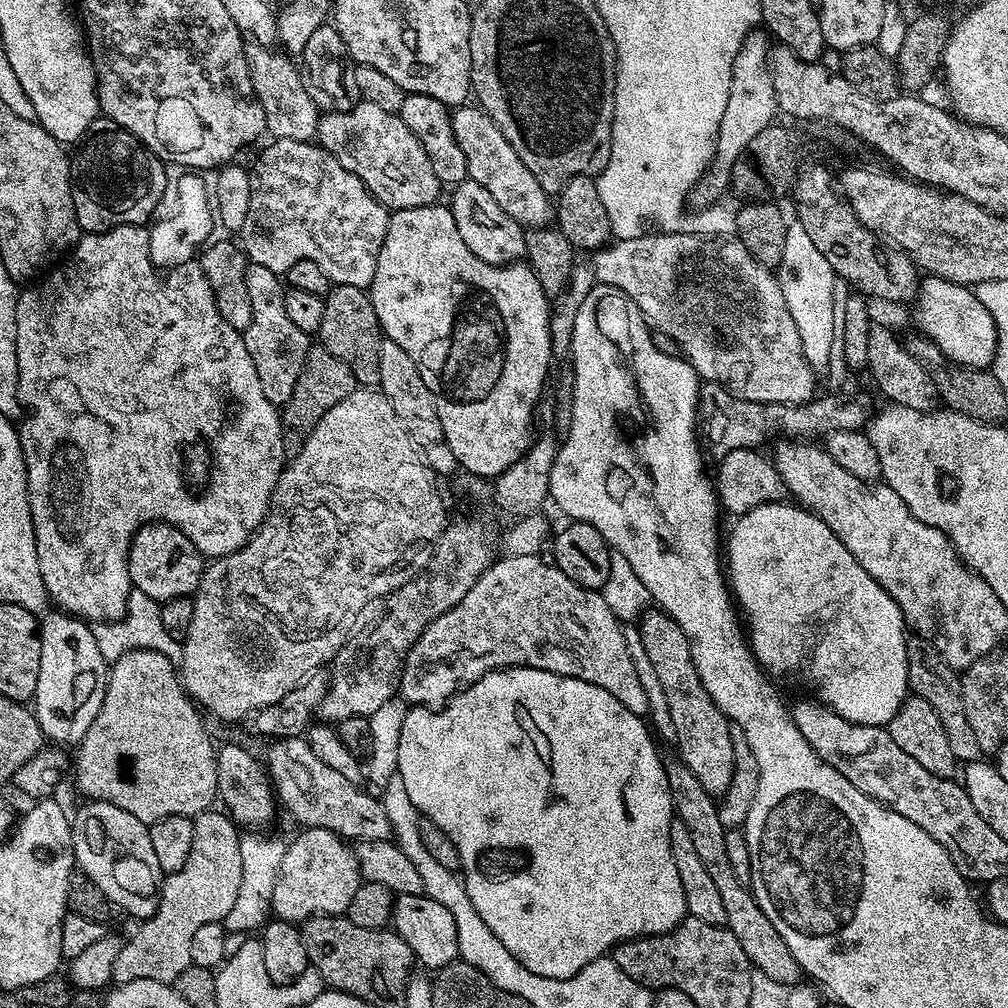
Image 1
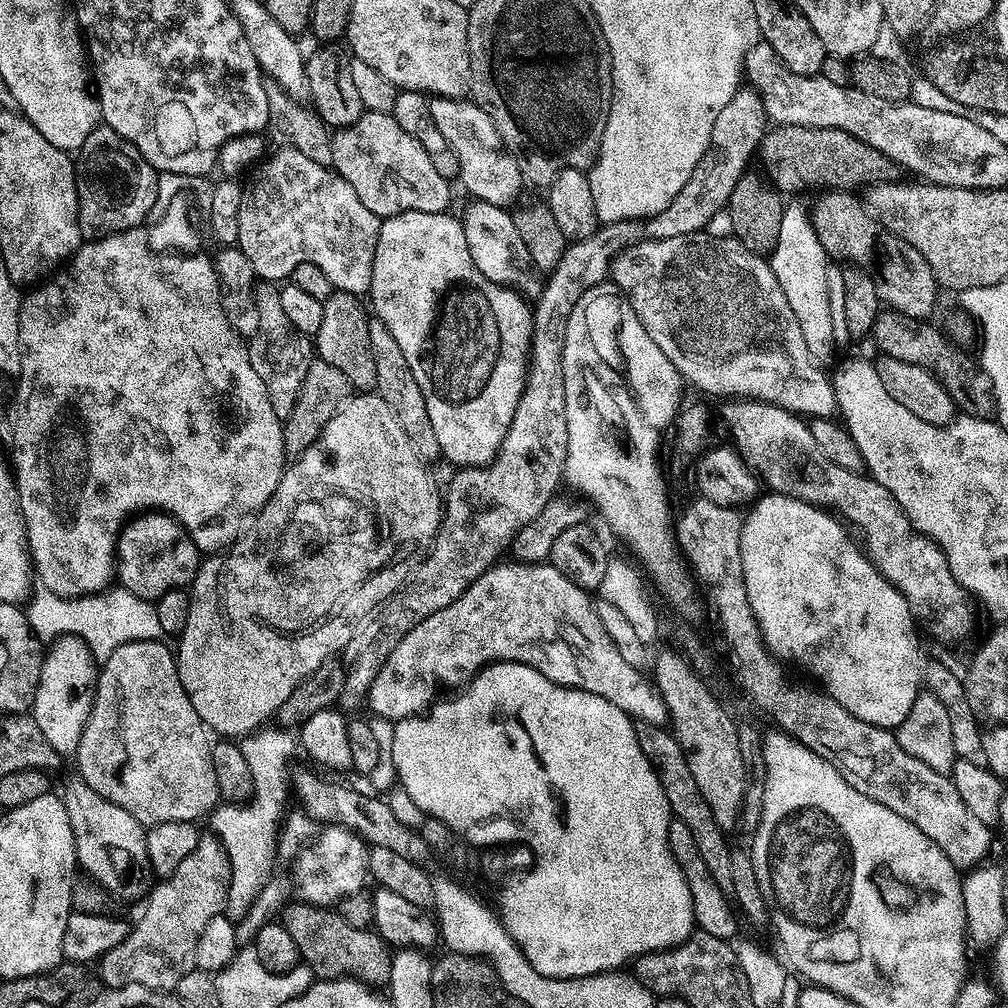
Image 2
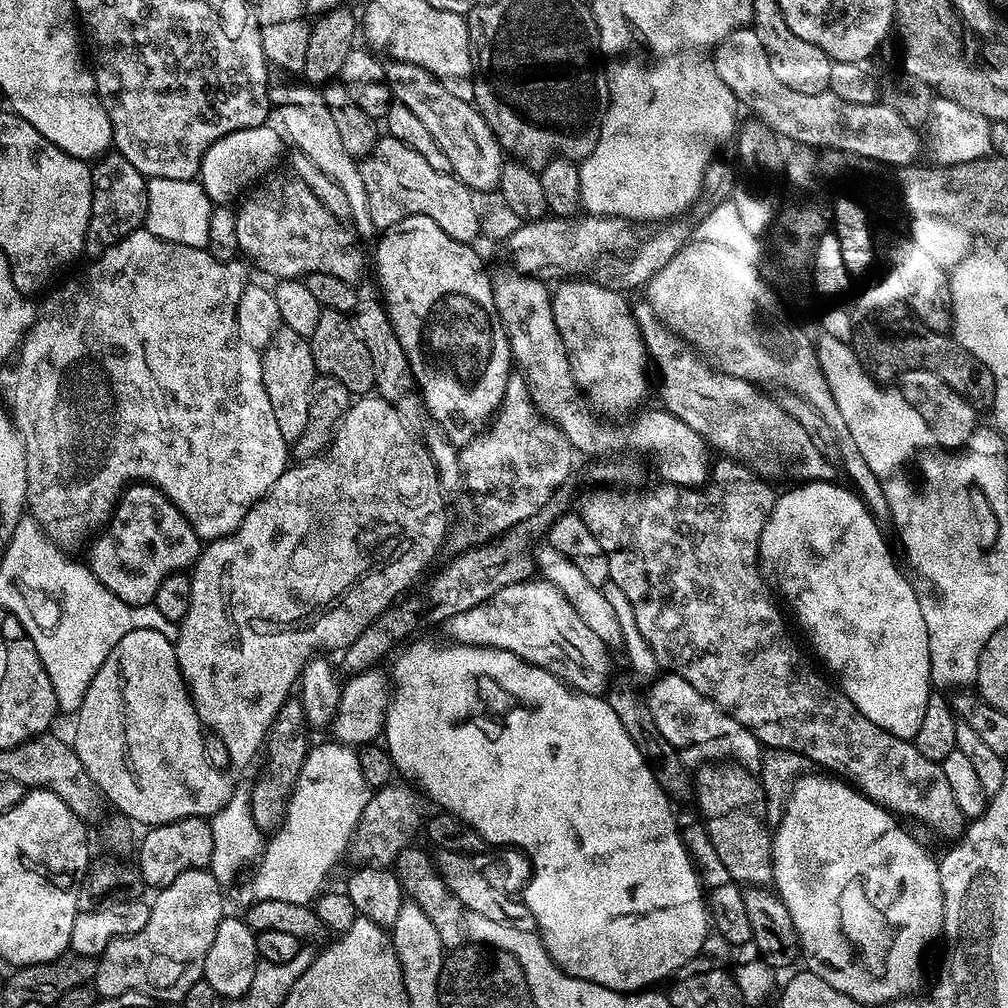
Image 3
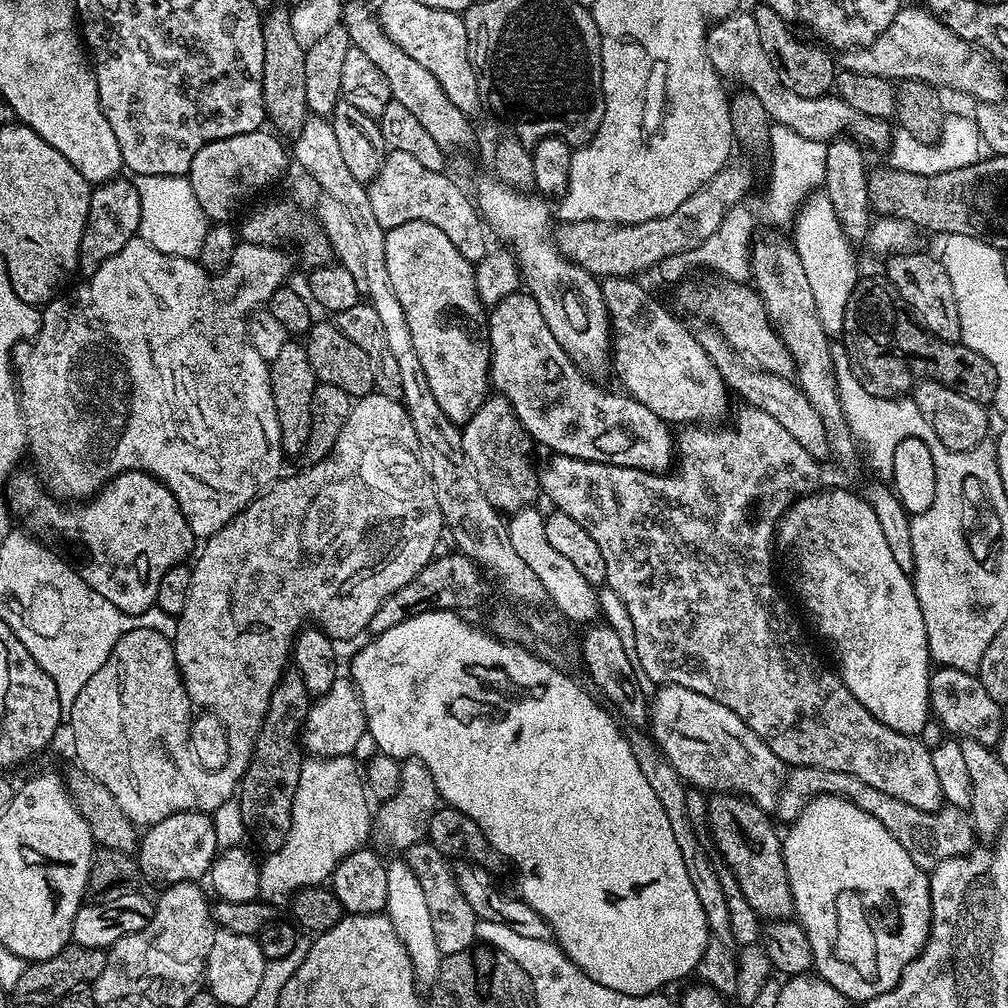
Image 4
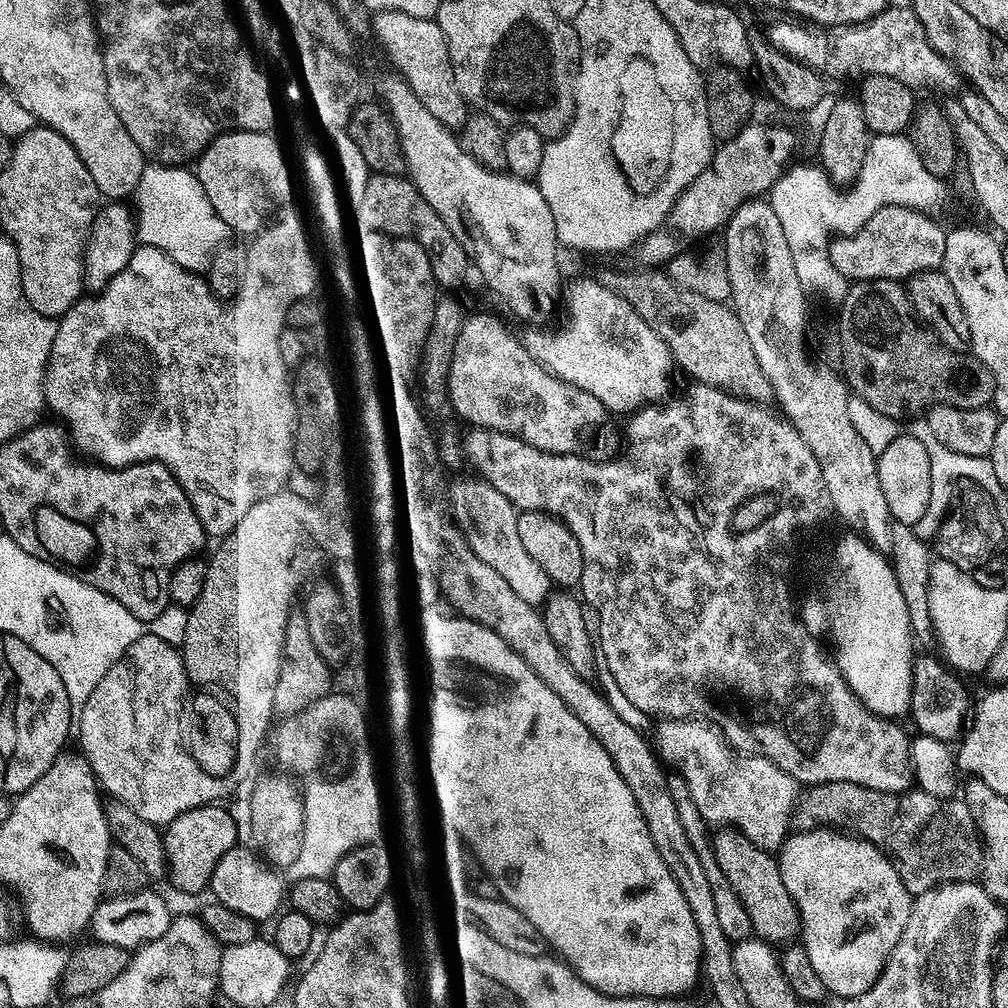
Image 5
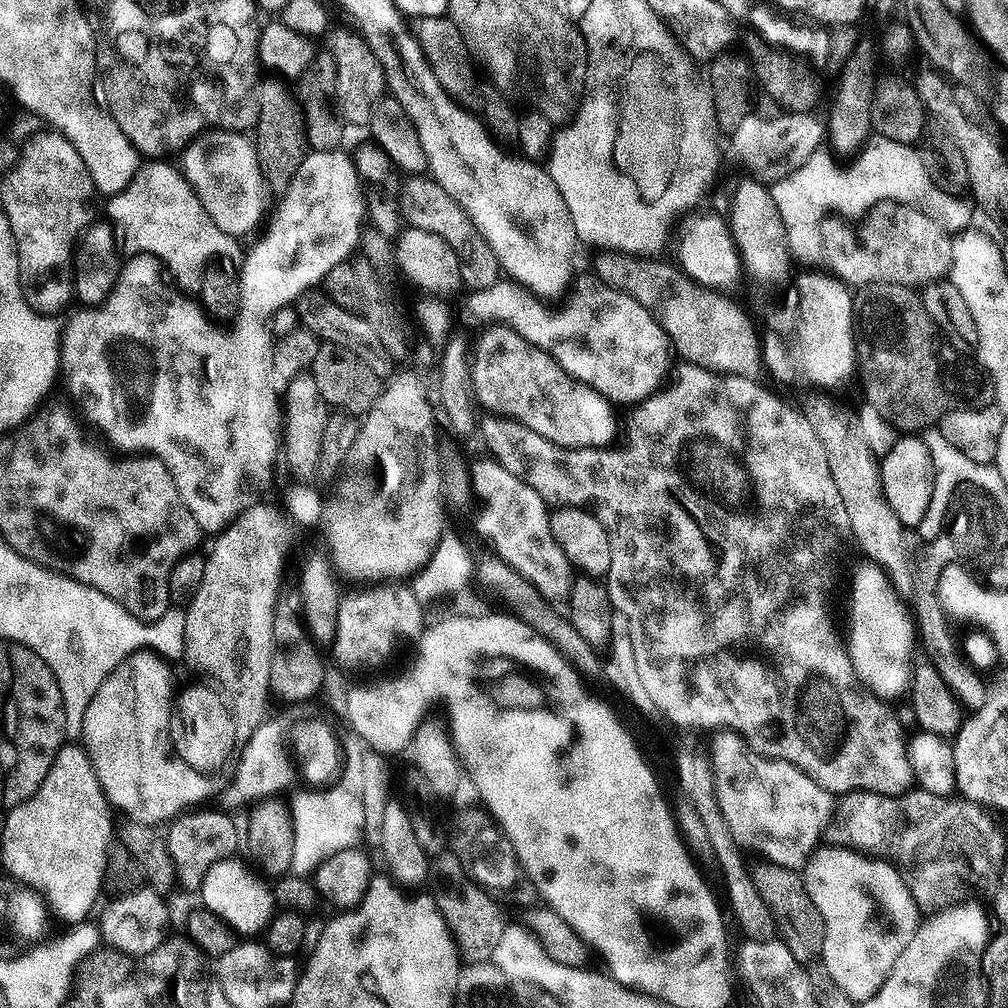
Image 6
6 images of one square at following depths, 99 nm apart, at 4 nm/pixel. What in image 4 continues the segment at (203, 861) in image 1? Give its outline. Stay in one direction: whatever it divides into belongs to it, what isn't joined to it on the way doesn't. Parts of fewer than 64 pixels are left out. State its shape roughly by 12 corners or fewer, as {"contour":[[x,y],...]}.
{"contour":[[196,882],[169,884],[148,925],[118,938],[97,1005],[162,976],[202,991],[218,931]]}

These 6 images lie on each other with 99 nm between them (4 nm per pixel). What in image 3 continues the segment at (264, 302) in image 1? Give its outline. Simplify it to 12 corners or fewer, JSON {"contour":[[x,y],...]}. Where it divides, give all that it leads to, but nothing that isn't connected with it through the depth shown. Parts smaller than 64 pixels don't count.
{"contour":[[283,326],[260,352],[282,438],[302,438],[318,375],[309,337]]}

